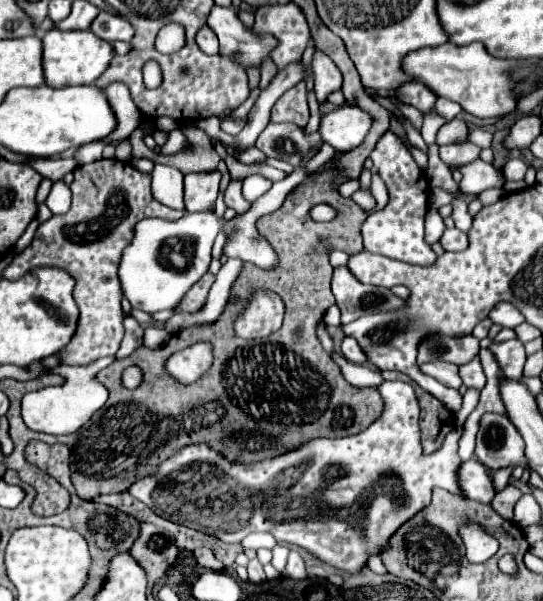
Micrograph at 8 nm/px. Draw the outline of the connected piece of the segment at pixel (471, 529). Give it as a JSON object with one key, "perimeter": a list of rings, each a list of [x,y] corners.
{"perimeter":[[[466,523],[462,525],[460,535],[466,545],[466,559],[472,563],[488,561],[498,551],[498,541],[482,525]]]}

